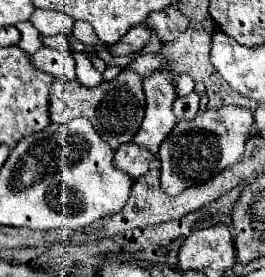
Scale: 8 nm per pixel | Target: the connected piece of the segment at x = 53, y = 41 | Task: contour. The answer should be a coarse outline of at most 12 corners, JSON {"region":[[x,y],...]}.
{"region":[[65,34],[40,36],[42,45],[57,48],[67,46],[69,38]]}

